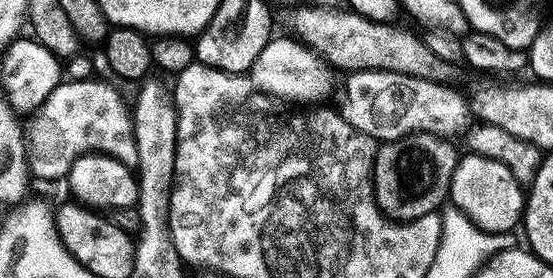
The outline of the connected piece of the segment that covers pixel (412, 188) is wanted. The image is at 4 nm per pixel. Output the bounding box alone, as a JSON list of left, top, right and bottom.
[373,138,459,221]

